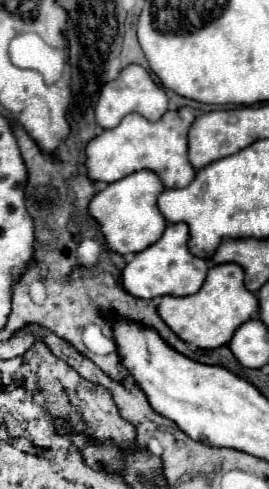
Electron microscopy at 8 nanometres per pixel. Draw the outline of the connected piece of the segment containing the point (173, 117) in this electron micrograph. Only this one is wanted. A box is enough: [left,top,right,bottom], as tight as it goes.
[87,107,195,189]

